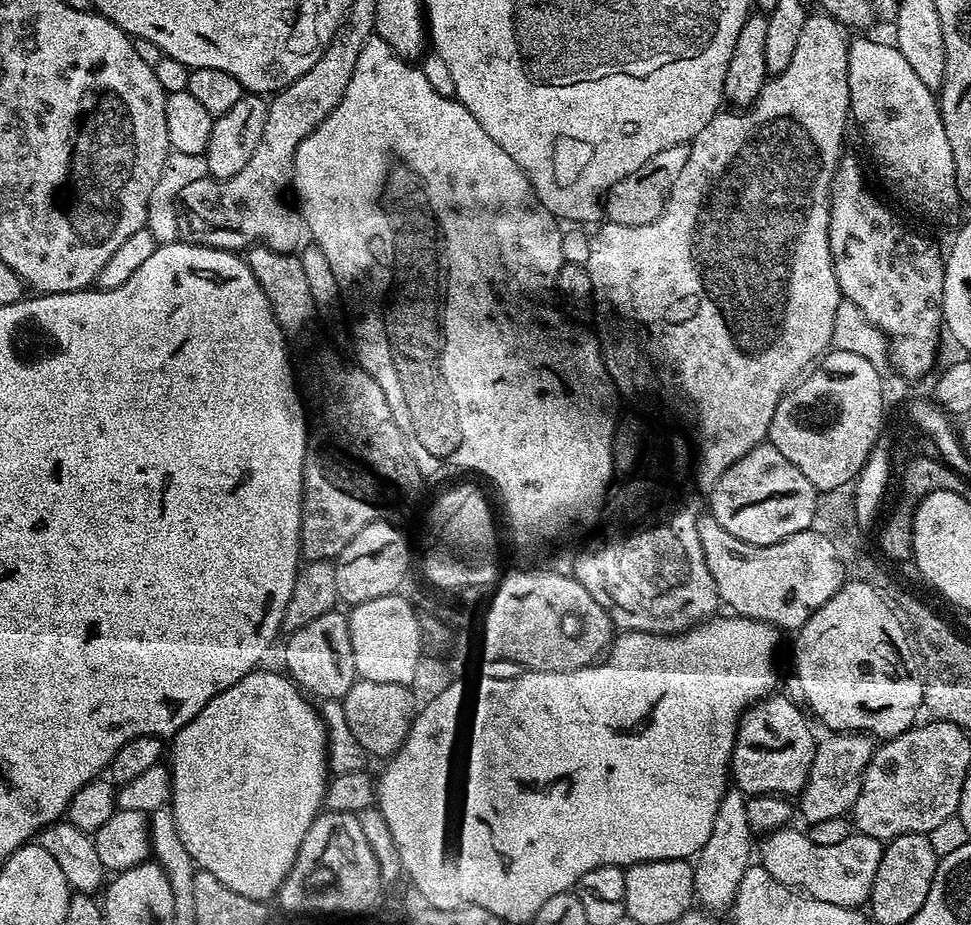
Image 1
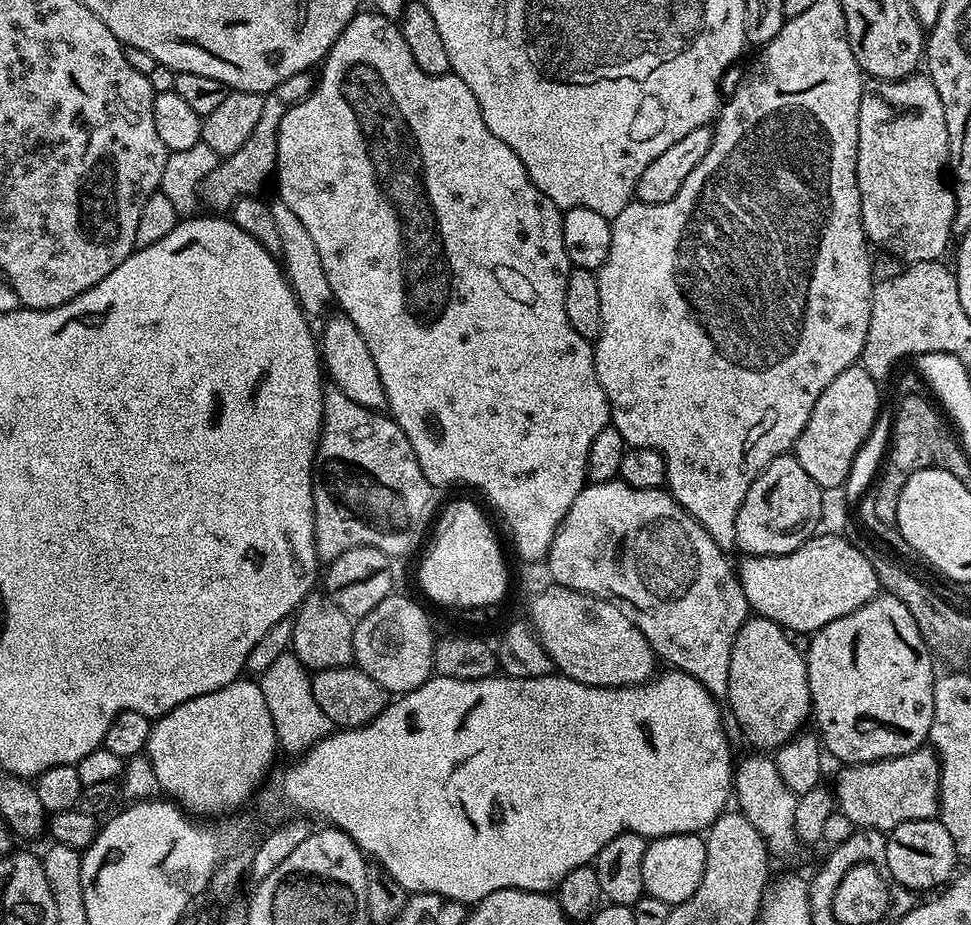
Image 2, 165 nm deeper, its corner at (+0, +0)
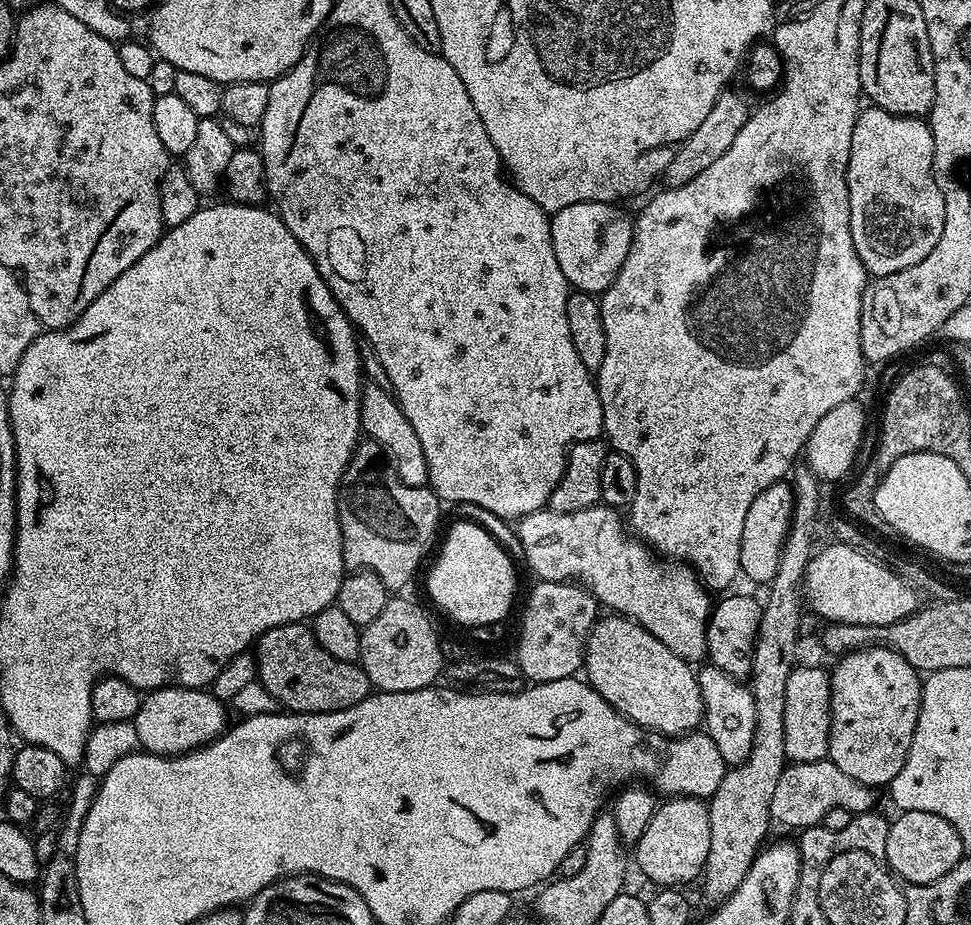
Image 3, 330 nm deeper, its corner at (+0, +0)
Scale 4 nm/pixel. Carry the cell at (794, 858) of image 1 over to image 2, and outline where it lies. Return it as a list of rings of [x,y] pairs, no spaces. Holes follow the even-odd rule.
[[[752,754],[744,761],[737,763],[734,768],[734,800],[738,803],[739,811],[762,834],[769,853],[773,857],[784,856],[798,848],[796,831],[794,830],[794,806],[796,793],[778,778],[778,766],[775,759],[768,754]]]

